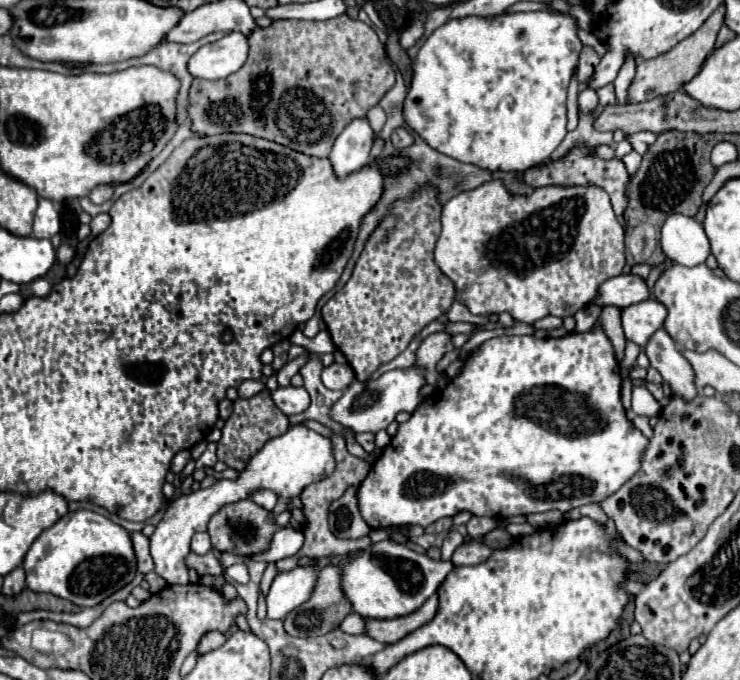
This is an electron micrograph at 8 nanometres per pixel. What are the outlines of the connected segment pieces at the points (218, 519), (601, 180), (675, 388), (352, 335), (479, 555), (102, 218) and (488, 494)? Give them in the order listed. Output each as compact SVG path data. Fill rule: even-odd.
M238 500L222 506L208 524L208 534L212 538L212 546L222 552L236 552L240 556L250 556L268 548L274 532L278 530L274 516L252 500Z
M588 146L572 148L566 156L562 156L556 162L552 162L550 166L536 166L536 168L526 170L524 172L524 180L528 184L532 184L534 188L538 188L538 186L550 186L550 184L580 184L580 186L594 184L594 186L600 186L600 188L604 188L610 194L610 200L612 200L612 206L614 206L614 212L616 212L618 218L624 214L624 210L628 206L626 186L628 186L630 176L628 176L628 172L624 168L624 162L618 160L618 158L612 158L612 160L594 158L592 156L592 148L588 148Z
M658 330L648 346L644 348L650 366L656 368L664 382L670 386L672 396L692 402L698 396L698 388L694 384L694 370L690 362L676 350L674 340L664 332Z
M432 186L416 190L406 200L394 200L388 214L366 240L366 246L354 266L352 278L322 308L322 318L336 350L346 356L360 382L366 382L380 364L390 362L400 352L404 352L410 340L432 320L446 314L456 298L454 282L442 274L434 262L434 246L440 236L440 212L442 204L438 200L438 190Z
M472 538L470 542L464 542L456 548L456 552L452 554L452 564L454 566L474 566L474 564L488 560L490 554L492 550L486 544L482 544L480 538Z
M98 214L98 216L94 216L94 218L92 218L92 222L90 222L92 236L102 234L102 232L108 228L108 224L110 224L110 216L108 216L108 214Z
M596 324L592 330L584 334L568 334L562 338L544 338L538 340L534 336L502 336L492 338L480 346L480 350L470 356L462 368L462 372L452 378L452 382L442 388L434 390L430 396L424 398L424 402L418 406L416 412L412 412L412 418L398 426L396 436L392 442L382 450L380 458L372 464L368 476L358 486L358 510L364 522L370 528L390 528L390 526L430 526L432 522L454 516L462 510L476 514L476 516L490 516L490 518L508 518L518 514L534 514L534 512L546 512L546 510L560 510L568 512L570 508L588 504L588 502L602 502L604 498L612 496L622 484L626 484L642 464L644 450L648 446L648 438L634 428L634 424L626 418L626 410L622 406L622 376L620 366L614 356L614 348L610 338L606 336L604 328Z

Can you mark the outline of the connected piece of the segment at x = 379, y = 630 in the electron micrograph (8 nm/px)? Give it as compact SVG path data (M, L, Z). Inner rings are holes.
M434 594L432 598L426 600L426 604L420 610L416 610L408 616L400 616L400 618L392 618L392 620L364 618L366 636L370 636L382 644L394 644L394 642L402 640L406 634L410 634L412 630L420 628L424 622L432 620L436 614L436 606L438 606L438 596Z

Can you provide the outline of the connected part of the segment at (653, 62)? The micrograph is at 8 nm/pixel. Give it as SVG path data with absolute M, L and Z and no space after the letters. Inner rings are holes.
M724 4L686 40L682 40L680 44L676 44L670 52L650 58L650 60L642 60L636 68L636 76L628 86L628 94L626 100L628 104L638 104L638 102L648 102L654 100L660 94L670 94L676 90L682 90L684 84L688 84L702 68L704 60L710 56L710 52L714 50L714 42L716 42L716 34L720 30L724 22Z

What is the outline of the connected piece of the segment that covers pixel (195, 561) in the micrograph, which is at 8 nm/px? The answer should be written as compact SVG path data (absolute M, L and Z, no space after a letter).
M190 552L188 558L186 558L186 566L194 568L200 576L204 576L204 574L220 576L224 572L220 560L212 552L206 552L206 554L194 554L194 552Z

